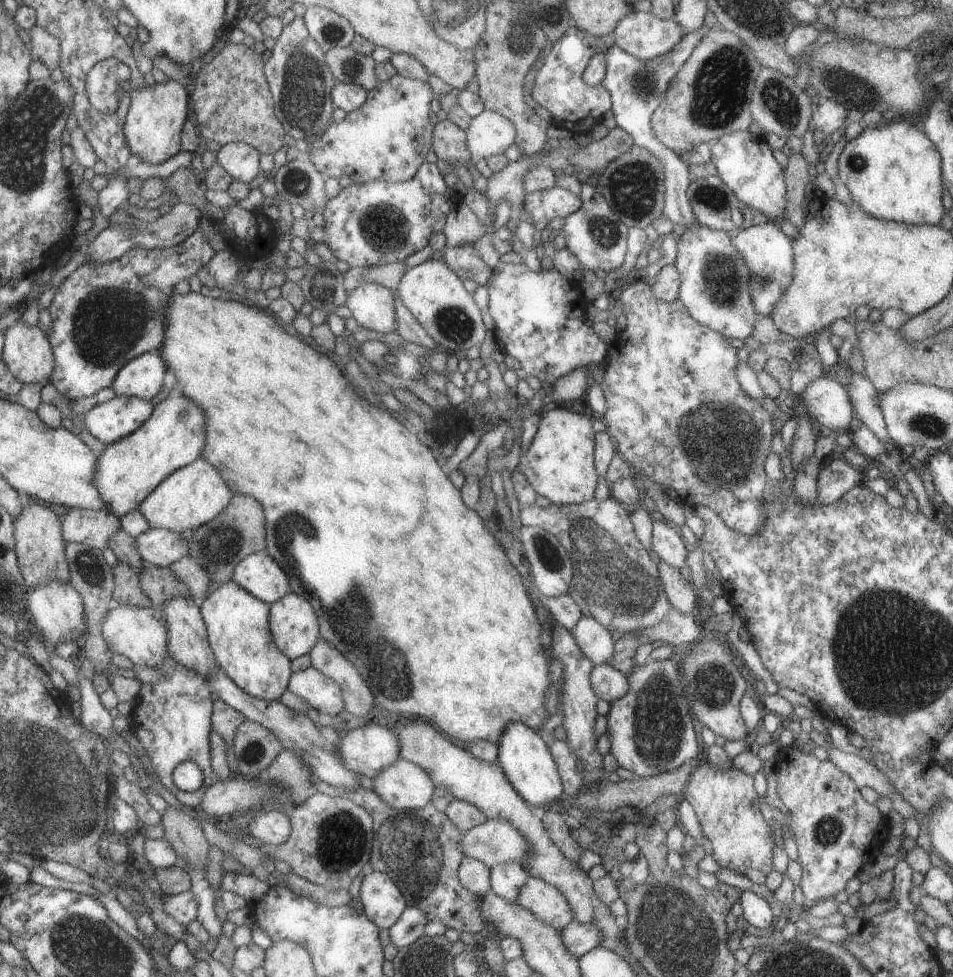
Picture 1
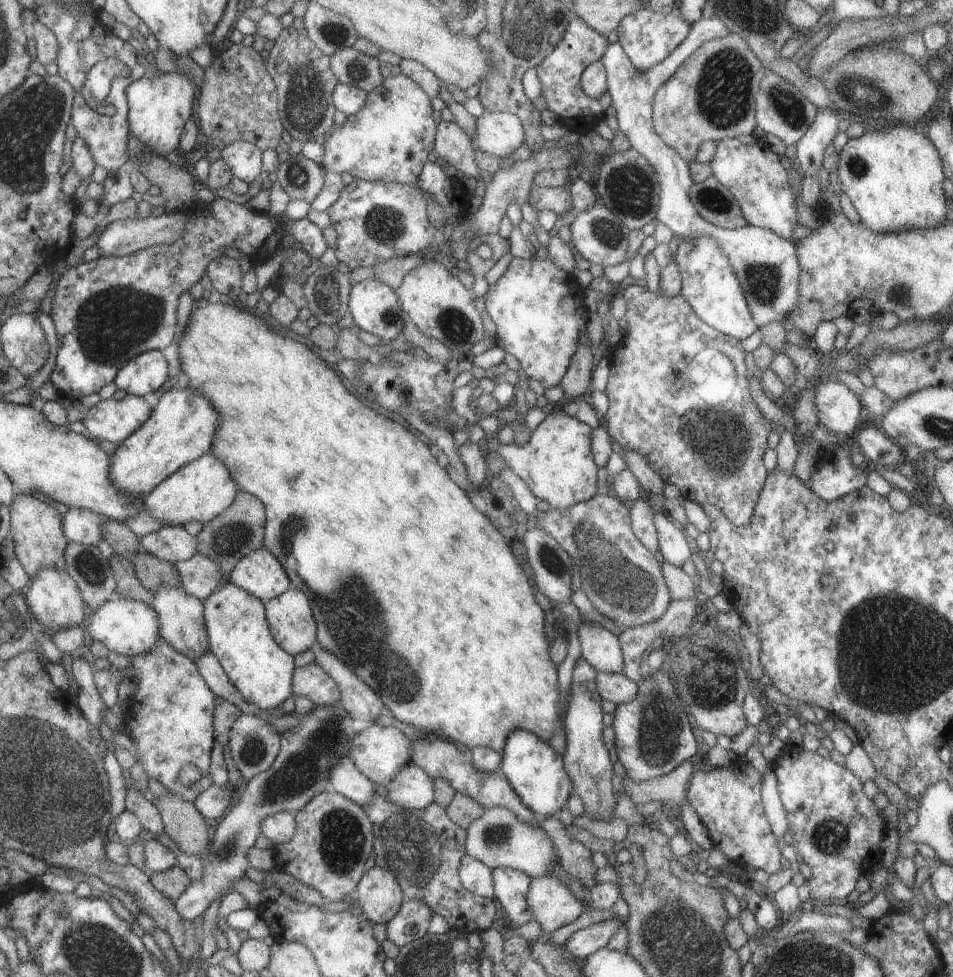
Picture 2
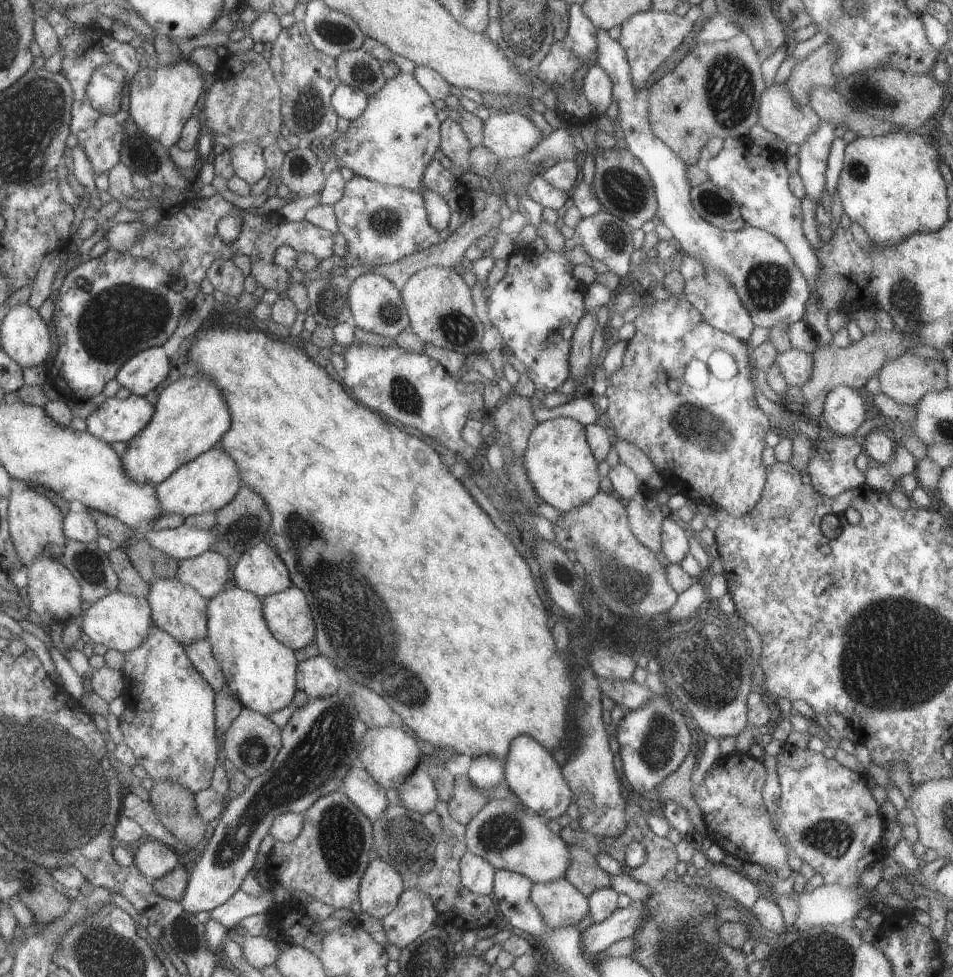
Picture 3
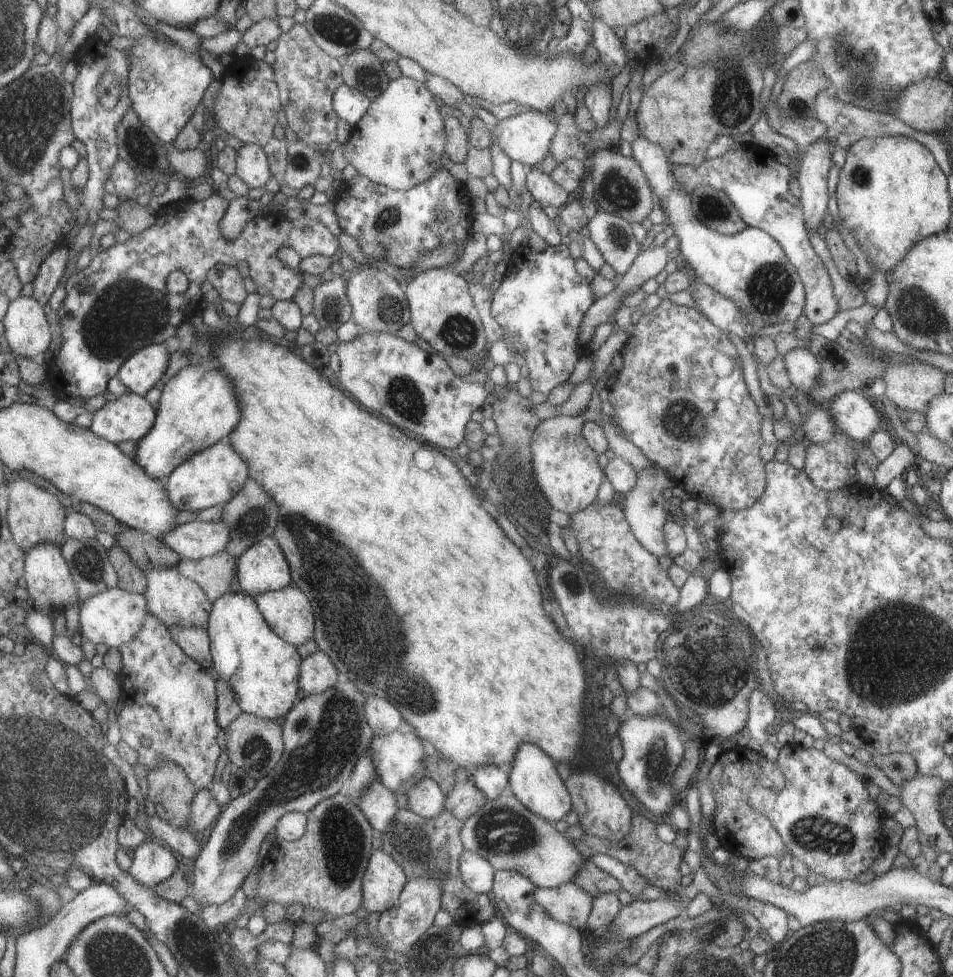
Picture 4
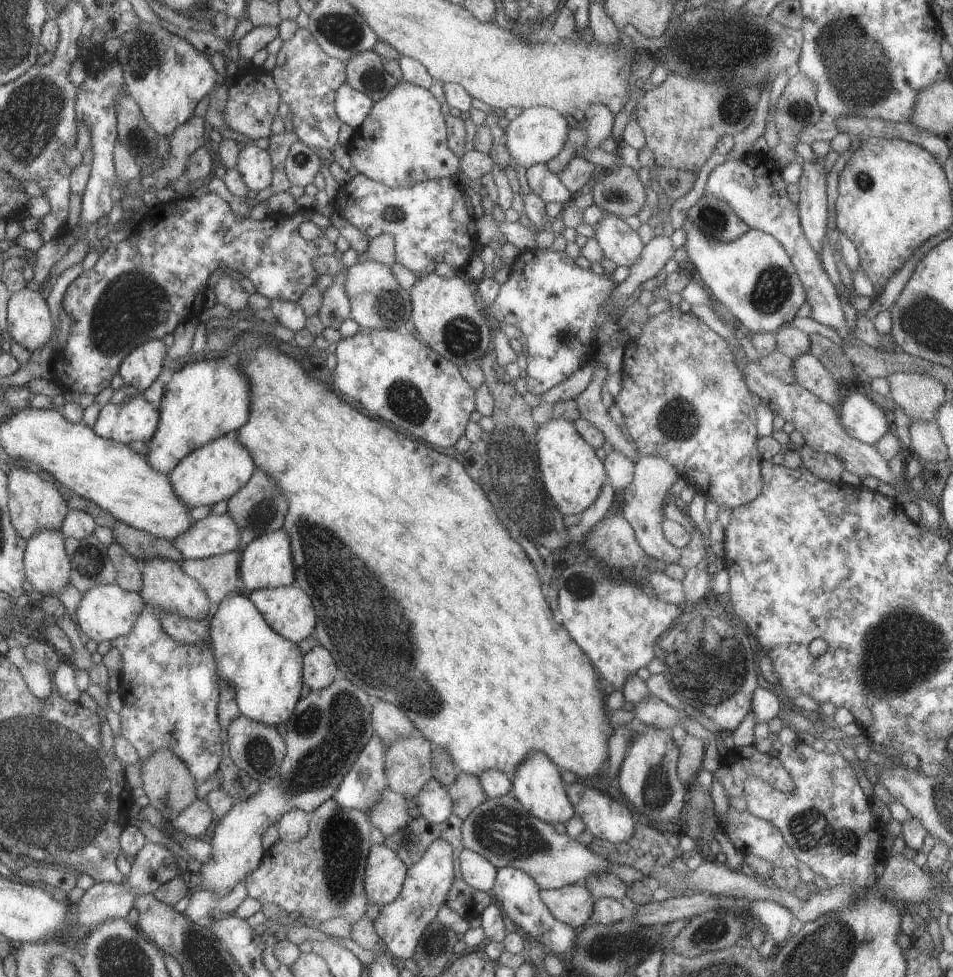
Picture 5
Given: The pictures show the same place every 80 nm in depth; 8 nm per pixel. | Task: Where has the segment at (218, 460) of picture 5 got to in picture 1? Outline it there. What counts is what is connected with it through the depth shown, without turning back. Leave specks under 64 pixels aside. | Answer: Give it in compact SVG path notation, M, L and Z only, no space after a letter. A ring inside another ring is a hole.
M202 456L192 460L189 464L174 470L168 474L145 500L138 504L138 511L145 518L151 529L165 529L174 533L181 533L183 530L193 530L204 522L215 518L227 506L233 492L227 488L226 482L220 477L216 469L209 464Z

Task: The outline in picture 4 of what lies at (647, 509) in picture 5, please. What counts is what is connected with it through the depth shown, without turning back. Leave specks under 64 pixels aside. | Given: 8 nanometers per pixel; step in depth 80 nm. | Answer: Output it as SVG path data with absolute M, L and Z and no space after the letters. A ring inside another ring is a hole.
M650 463L644 471L636 472L636 482L632 488L624 494L624 501L621 503L625 520L630 526L633 536L647 552L650 552L658 559L661 556L667 555L662 531L662 526L667 519L667 515L663 510L664 499L661 493L665 488L672 489L674 486L676 486L676 484L670 478L668 471Z

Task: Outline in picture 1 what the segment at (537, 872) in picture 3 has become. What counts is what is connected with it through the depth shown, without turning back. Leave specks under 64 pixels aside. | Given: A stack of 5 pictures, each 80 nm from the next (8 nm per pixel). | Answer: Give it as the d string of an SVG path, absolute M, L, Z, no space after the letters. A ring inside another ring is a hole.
M486 819L476 827L462 832L458 840L463 857L484 862L489 869L496 864L514 862L520 865L530 847L509 821Z

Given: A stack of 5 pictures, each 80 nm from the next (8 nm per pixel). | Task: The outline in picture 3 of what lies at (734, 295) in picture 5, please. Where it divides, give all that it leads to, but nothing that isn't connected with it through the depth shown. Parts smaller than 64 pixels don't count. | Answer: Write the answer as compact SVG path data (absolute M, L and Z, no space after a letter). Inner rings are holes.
M597 29L597 58L596 63L603 68L611 81L612 100L618 106L618 121L620 129L624 134L626 149L647 169L653 183L654 193L656 194L656 215L660 222L663 223L672 232L675 241L681 245L681 250L704 265L711 265L714 269L719 269L733 285L737 296L741 299L742 305L748 312L749 320L753 326L762 326L763 328L775 327L783 328L792 322L799 320L803 316L803 311L807 300L810 298L808 293L808 284L803 278L801 271L794 265L786 246L772 234L765 232L765 229L756 229L747 223L738 231L726 231L712 224L709 224L693 208L690 201L690 189L687 178L687 167L681 158L666 145L655 137L650 129L648 121L648 92L650 86L656 83L662 76L659 70L657 73L651 73L642 87L636 89L632 85L630 77L630 66L628 65L623 47L609 37L607 31Z

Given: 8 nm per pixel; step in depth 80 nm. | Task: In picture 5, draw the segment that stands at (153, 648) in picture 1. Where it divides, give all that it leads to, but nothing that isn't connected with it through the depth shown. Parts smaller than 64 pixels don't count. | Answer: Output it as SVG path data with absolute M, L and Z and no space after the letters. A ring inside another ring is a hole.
M115 583L110 585L92 586L91 589L81 593L81 599L75 614L71 617L87 638L95 642L111 642L117 637L129 634L132 624L145 606L139 593L129 592L119 588Z

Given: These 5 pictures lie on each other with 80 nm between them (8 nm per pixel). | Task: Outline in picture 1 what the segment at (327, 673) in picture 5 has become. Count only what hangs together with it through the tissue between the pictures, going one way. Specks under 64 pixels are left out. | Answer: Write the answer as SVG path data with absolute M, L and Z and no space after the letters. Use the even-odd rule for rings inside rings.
M311 666L291 673L286 690L303 698L325 721L344 709L339 685Z

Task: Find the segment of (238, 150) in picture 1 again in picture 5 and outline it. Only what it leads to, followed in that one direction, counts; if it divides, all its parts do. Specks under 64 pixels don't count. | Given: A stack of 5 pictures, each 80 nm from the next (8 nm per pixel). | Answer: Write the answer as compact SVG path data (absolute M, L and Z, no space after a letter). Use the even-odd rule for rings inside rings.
M251 142L238 152L235 169L248 190L259 192L271 184L272 164L269 155Z

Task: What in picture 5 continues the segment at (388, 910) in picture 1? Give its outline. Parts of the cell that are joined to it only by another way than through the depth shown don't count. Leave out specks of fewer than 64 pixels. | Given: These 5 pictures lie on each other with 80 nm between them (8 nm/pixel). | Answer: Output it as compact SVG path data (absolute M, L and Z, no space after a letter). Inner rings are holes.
M372 844L362 880L368 904L381 908L393 901L401 890L406 869L395 851L383 844Z

